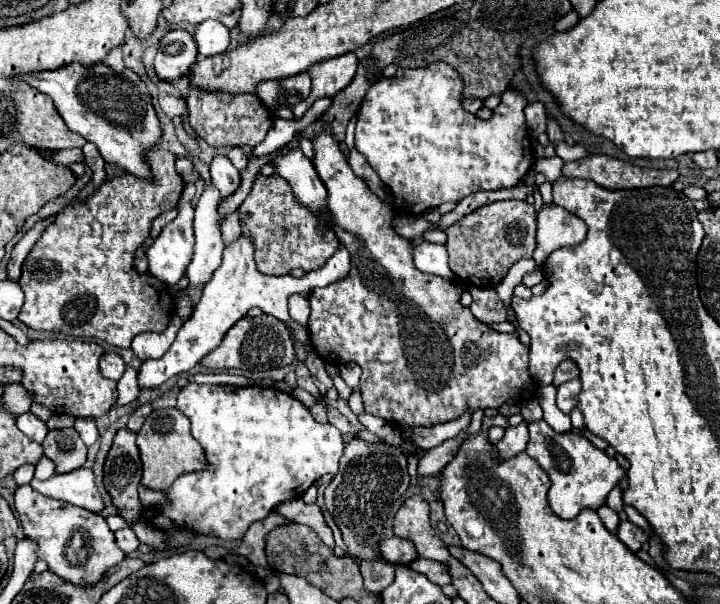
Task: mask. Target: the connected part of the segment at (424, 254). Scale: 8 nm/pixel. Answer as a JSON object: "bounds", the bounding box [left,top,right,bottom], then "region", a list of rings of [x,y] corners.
{"bounds":[413,241,453,279],"region":[[[423,241],[421,245],[415,247],[413,259],[415,259],[415,267],[419,271],[439,275],[439,277],[445,277],[445,279],[453,279],[453,271],[447,265],[445,245],[435,245],[435,243]]]}

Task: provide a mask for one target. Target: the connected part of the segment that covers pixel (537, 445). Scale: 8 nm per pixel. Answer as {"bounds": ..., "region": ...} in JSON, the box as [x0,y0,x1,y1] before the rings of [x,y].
{"bounds":[525,419,625,519],"region":[[[543,419],[529,423],[529,443],[525,453],[533,457],[539,467],[549,475],[551,487],[547,493],[549,507],[563,519],[573,519],[585,507],[597,509],[605,503],[607,493],[619,483],[625,475],[615,459],[611,459],[605,451],[597,449],[587,437],[569,433],[555,433]]]}

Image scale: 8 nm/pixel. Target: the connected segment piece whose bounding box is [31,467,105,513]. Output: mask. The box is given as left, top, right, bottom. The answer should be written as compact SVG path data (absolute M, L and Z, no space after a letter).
M87 467L71 471L67 475L53 475L47 481L31 481L31 487L35 487L43 495L67 501L93 513L99 513L105 507L95 487L95 475Z

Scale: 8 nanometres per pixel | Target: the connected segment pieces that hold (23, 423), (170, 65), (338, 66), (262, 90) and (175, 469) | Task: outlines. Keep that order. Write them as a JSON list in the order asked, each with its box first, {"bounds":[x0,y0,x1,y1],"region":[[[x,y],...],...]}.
[{"bounds":[17,413,47,443],"region":[[[23,413],[17,417],[17,427],[19,431],[23,431],[29,439],[37,441],[37,443],[43,443],[45,441],[45,435],[47,435],[47,425],[43,421],[39,421],[33,413]]]},{"bounds":[155,29,197,81],"region":[[[173,29],[159,43],[155,57],[155,73],[159,79],[173,81],[187,75],[195,61],[197,43],[193,43],[193,35],[183,29]]]},{"bounds":[292,53,357,118],"region":[[[345,53],[335,59],[309,67],[307,73],[311,75],[313,87],[306,100],[292,106],[294,118],[301,118],[317,99],[334,97],[341,89],[345,89],[345,85],[349,85],[353,81],[355,71],[357,71],[355,53]]]},{"bounds":[255,79,285,119],"region":[[[277,79],[261,81],[261,83],[257,83],[255,93],[261,99],[261,103],[265,103],[265,109],[269,111],[269,117],[271,119],[279,119],[277,111],[281,107],[285,107],[285,103],[281,101],[285,97],[285,87],[281,85],[281,81],[277,81]]]},{"bounds":[137,409,207,491],"region":[[[157,409],[153,411],[141,431],[137,433],[137,445],[143,461],[141,485],[153,491],[167,491],[177,477],[207,469],[203,447],[193,439],[189,431],[189,419],[179,409]]]}]

